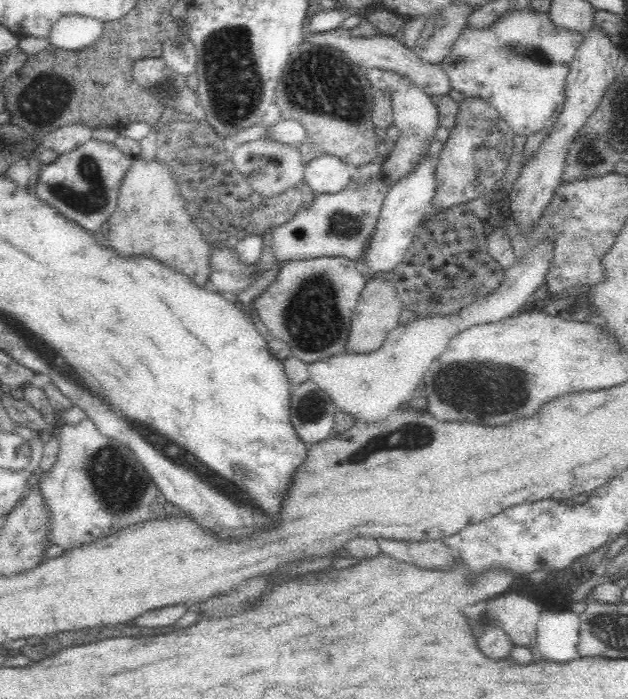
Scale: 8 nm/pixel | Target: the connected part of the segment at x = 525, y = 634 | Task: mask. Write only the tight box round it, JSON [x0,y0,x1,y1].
[485,593,540,653]

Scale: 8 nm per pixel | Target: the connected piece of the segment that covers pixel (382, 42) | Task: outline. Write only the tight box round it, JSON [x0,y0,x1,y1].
[304,27,452,97]

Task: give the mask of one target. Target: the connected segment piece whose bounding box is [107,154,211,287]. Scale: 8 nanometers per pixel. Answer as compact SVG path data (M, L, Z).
M138 154L132 156L132 159L133 161L125 172L125 177L122 179L119 188L117 207L107 220L110 225L107 235L108 246L112 247L118 255L124 257L146 255L158 259L158 262L181 272L194 281L196 285L203 287L209 280L211 245L204 240L200 229L196 227L190 215L186 213L184 199L180 196L172 171L168 169L168 165L156 158L146 160Z

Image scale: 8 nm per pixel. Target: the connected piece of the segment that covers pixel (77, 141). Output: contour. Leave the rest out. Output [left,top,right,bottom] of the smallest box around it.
[42,124,93,154]

